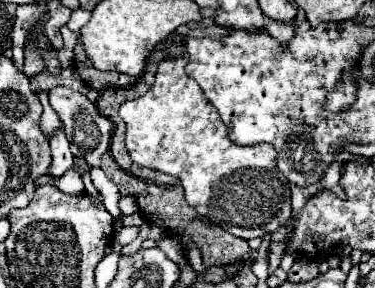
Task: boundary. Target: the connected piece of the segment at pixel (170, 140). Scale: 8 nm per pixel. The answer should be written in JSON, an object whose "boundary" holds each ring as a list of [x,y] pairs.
{"boundary":[[[167,59],[159,63],[153,87],[141,99],[133,99],[121,105],[119,117],[127,123],[125,145],[133,163],[177,177],[185,189],[187,203],[199,215],[217,219],[219,225],[231,235],[253,239],[263,237],[265,233],[273,233],[281,223],[287,223],[291,217],[291,189],[289,181],[285,181],[283,173],[277,169],[277,151],[243,149],[231,143],[217,109],[207,101],[197,81],[193,81],[185,73],[187,63],[187,59]]]}

